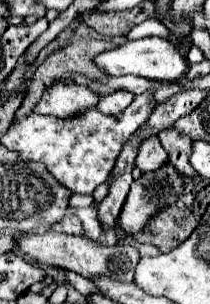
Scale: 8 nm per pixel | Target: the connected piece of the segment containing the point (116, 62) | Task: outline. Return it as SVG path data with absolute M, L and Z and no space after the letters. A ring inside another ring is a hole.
M142 37L136 41L126 41L122 45L118 45L116 49L98 53L94 57L94 65L104 71L110 77L120 77L120 75L136 75L136 77L148 77L148 79L156 79L156 81L174 81L180 79L186 69L188 63L186 59L180 55L178 47L174 47L170 41L162 39L162 37Z

